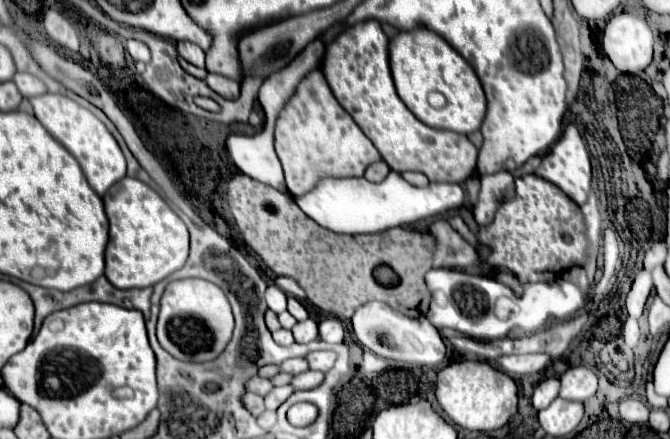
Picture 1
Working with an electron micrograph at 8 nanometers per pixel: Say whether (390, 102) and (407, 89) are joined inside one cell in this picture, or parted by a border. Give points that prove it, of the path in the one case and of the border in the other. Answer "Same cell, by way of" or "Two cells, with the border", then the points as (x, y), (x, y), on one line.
Two cells, with the border (390, 40), (388, 49), (391, 74), (397, 94), (405, 103), (405, 106), (421, 122), (431, 126), (431, 128), (467, 135)

